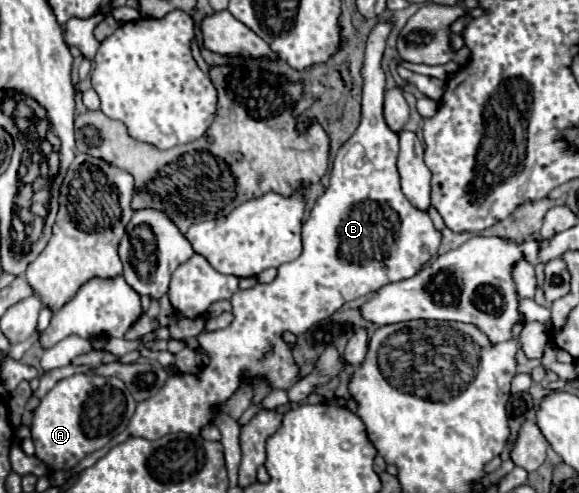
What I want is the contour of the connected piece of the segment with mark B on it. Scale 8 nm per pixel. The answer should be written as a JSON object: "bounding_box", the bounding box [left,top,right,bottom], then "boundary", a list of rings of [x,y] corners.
{"bounding_box":[74,20,440,474],"boundary":[[[380,20],[378,24],[374,24],[372,26],[372,30],[370,30],[370,34],[368,34],[368,42],[366,42],[366,50],[364,50],[364,60],[362,60],[362,80],[364,80],[364,98],[362,98],[362,122],[360,122],[360,126],[358,126],[358,130],[354,132],[354,136],[340,148],[340,152],[338,152],[338,156],[336,156],[336,160],[334,160],[334,166],[332,166],[332,172],[330,172],[330,186],[326,188],[326,192],[316,200],[316,204],[314,204],[314,208],[312,208],[312,214],[310,214],[310,218],[304,222],[304,226],[302,226],[302,246],[304,246],[304,250],[302,250],[302,254],[296,258],[296,260],[292,260],[292,262],[288,262],[288,264],[282,264],[280,268],[278,268],[278,276],[276,276],[276,280],[274,282],[270,282],[270,284],[256,284],[254,288],[250,288],[250,290],[238,290],[234,296],[232,296],[232,312],[234,312],[234,322],[228,326],[228,328],[222,328],[222,330],[214,330],[214,332],[200,332],[198,336],[196,336],[196,340],[198,340],[198,344],[200,344],[200,348],[202,350],[206,350],[208,352],[208,356],[210,356],[210,364],[208,366],[204,366],[204,368],[200,368],[200,374],[198,376],[192,376],[192,374],[174,374],[174,376],[170,376],[168,378],[168,382],[160,388],[160,392],[156,394],[156,396],[152,396],[152,398],[148,398],[148,400],[144,400],[144,402],[140,402],[138,404],[138,408],[136,408],[136,412],[134,412],[134,416],[132,416],[132,420],[130,420],[130,424],[128,424],[128,428],[120,434],[120,436],[114,436],[104,448],[100,448],[100,450],[96,450],[96,452],[92,452],[90,456],[86,456],[78,466],[74,466],[74,474],[78,474],[78,472],[82,472],[84,468],[88,468],[88,466],[92,466],[96,460],[100,460],[110,448],[114,448],[116,444],[120,444],[120,442],[124,442],[124,440],[128,440],[128,438],[132,438],[132,436],[140,436],[140,438],[146,438],[146,440],[158,440],[160,436],[166,436],[166,434],[170,434],[170,432],[186,432],[186,434],[198,434],[212,418],[214,418],[214,412],[220,408],[220,404],[222,402],[226,402],[234,392],[236,392],[236,388],[240,386],[240,376],[246,376],[246,378],[254,378],[254,376],[266,376],[276,388],[284,388],[284,390],[288,390],[296,380],[298,380],[298,366],[296,366],[296,362],[294,362],[294,358],[292,358],[292,352],[288,350],[288,346],[286,346],[286,342],[282,340],[282,332],[284,330],[290,330],[292,334],[296,334],[296,336],[300,336],[300,334],[304,334],[304,332],[308,332],[312,326],[316,326],[320,320],[326,320],[328,316],[332,316],[344,302],[350,302],[350,300],[354,300],[354,298],[360,298],[360,296],[366,296],[366,294],[370,294],[370,292],[376,292],[378,288],[382,288],[384,284],[390,284],[390,282],[398,282],[398,280],[404,280],[404,278],[410,278],[410,276],[414,276],[432,256],[436,256],[436,252],[438,252],[438,246],[440,246],[440,232],[432,226],[432,220],[430,220],[430,216],[426,214],[426,212],[420,212],[420,210],[416,210],[410,202],[408,202],[408,198],[402,194],[402,190],[400,190],[400,176],[398,176],[398,170],[396,170],[396,156],[398,156],[398,134],[396,132],[392,132],[390,128],[388,128],[388,124],[384,122],[384,116],[382,116],[382,106],[384,106],[384,84],[386,84],[386,76],[384,76],[384,70],[382,70],[382,54],[384,54],[384,48],[386,48],[386,40],[388,40],[388,36],[390,36],[390,32],[392,32],[392,22],[386,22],[386,20]]]}

